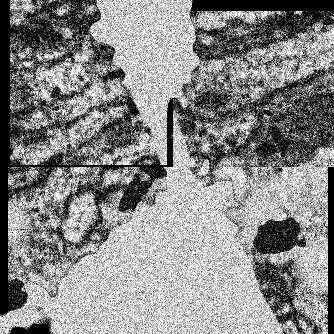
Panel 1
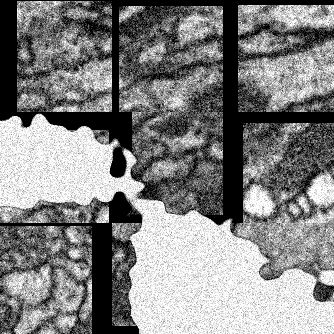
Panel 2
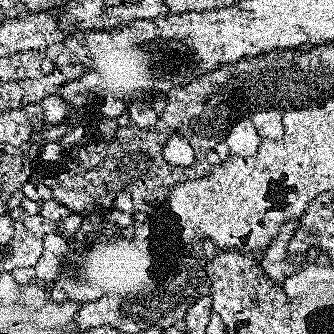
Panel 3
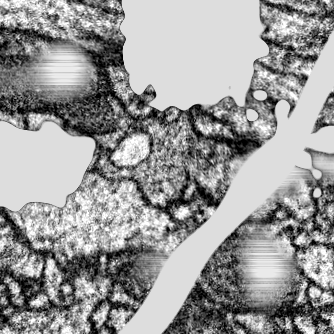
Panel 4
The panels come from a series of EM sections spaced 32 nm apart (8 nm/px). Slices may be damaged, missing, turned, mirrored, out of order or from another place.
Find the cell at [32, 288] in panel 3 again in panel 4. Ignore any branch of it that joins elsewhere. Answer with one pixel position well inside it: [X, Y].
[302, 322]

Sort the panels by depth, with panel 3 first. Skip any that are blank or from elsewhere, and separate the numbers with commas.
3, 2, 1, 4

